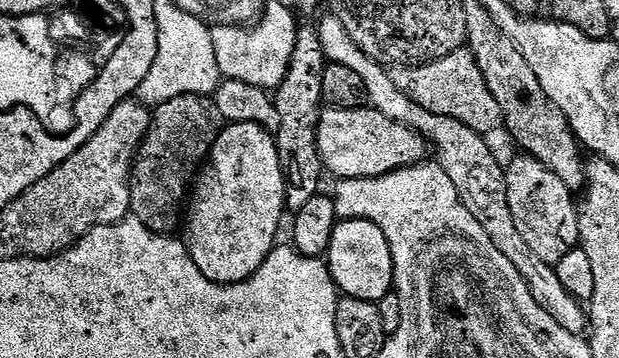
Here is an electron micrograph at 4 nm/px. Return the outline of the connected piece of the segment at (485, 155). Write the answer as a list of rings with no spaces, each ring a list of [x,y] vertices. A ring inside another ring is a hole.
[[[325,16],[318,22],[318,29],[325,59],[351,68],[352,71],[358,72],[358,76],[362,76],[362,80],[366,80],[371,109],[382,112],[382,116],[390,116],[390,120],[406,124],[408,128],[424,137],[425,142],[434,151],[435,161],[444,169],[446,176],[450,176],[454,188],[458,188],[458,196],[464,202],[470,216],[474,216],[474,220],[478,220],[478,224],[486,228],[486,236],[494,240],[494,248],[498,248],[498,252],[502,252],[502,256],[506,256],[506,260],[510,260],[510,264],[518,268],[536,303],[546,308],[546,312],[550,312],[550,316],[554,316],[554,320],[558,320],[562,328],[566,328],[571,334],[583,335],[586,330],[585,307],[572,298],[570,292],[566,292],[566,288],[562,288],[562,280],[558,280],[556,267],[546,264],[546,260],[541,260],[530,249],[530,244],[526,244],[522,232],[518,232],[518,227],[514,225],[504,179],[505,167],[502,162],[500,166],[495,152],[488,147],[489,139],[474,132],[474,128],[466,128],[462,120],[438,116],[438,112],[429,112],[427,108],[422,108],[422,104],[414,104],[414,100],[410,100],[406,92],[402,92],[402,88],[394,84],[392,74],[379,62],[375,62],[369,54],[362,52],[362,48],[358,48],[354,40],[350,40],[346,28],[342,28],[342,20]]]

